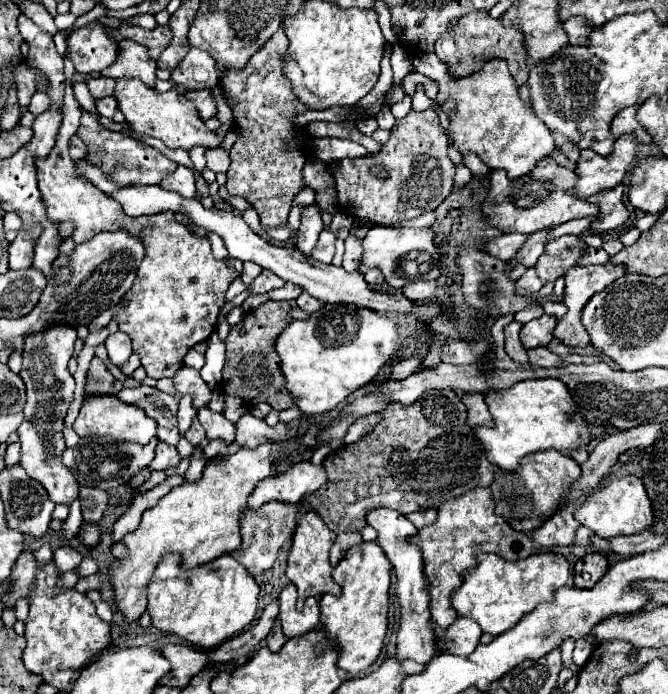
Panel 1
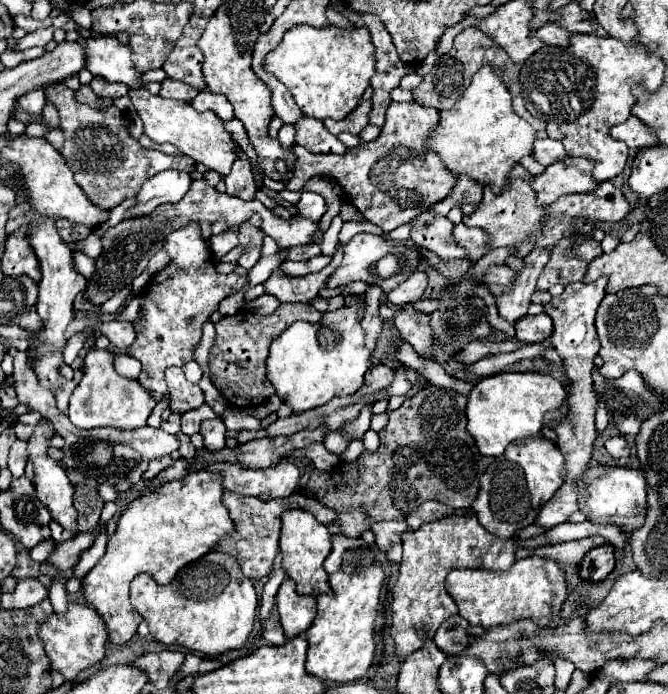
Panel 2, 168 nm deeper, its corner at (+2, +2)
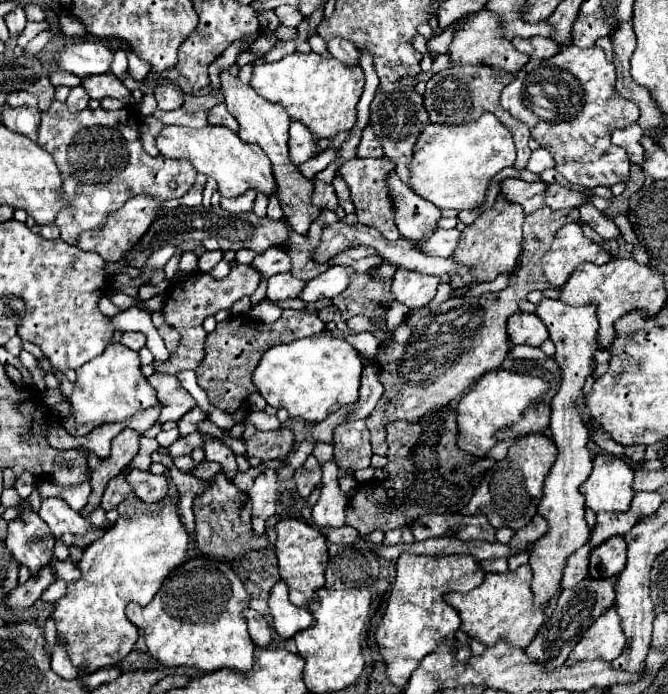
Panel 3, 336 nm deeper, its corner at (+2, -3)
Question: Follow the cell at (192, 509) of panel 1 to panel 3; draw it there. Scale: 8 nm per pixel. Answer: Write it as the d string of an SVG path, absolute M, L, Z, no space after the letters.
M170 503L160 507L158 511L134 511L130 515L120 517L98 541L86 547L84 557L78 561L82 569L82 577L78 581L68 583L68 593L54 605L54 619L58 635L62 635L68 643L68 655L74 667L86 667L86 673L94 673L102 667L110 667L122 661L138 641L138 627L128 621L124 609L130 601L138 605L146 605L162 587L164 579L186 561L190 549L190 533L182 525L178 515L178 503Z

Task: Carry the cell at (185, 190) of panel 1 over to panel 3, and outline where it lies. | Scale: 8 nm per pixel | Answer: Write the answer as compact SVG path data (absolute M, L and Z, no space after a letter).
M146 195L132 197L130 201L124 203L122 209L118 209L106 219L106 225L102 229L82 233L78 239L78 247L84 251L98 253L104 261L118 261L124 255L124 251L128 251L130 245L142 237L142 233L146 233L148 225L152 225L152 221L160 211L162 211L162 201L154 201L154 197L146 197Z

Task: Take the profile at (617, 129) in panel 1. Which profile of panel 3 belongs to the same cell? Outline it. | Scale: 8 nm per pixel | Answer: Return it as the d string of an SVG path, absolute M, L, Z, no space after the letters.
M634 123L634 125L630 125L628 129L614 131L614 133L612 133L612 141L614 141L614 145L622 147L622 149L628 153L628 159L630 159L632 163L638 163L638 165L640 165L642 159L644 159L644 149L642 149L642 145L640 145L642 135L644 135L644 129L642 129L638 123Z

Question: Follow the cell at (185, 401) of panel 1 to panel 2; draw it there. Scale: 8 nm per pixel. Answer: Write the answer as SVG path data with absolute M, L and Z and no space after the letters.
M170 414L168 420L164 420L160 428L168 434L178 434L180 432L180 414Z

